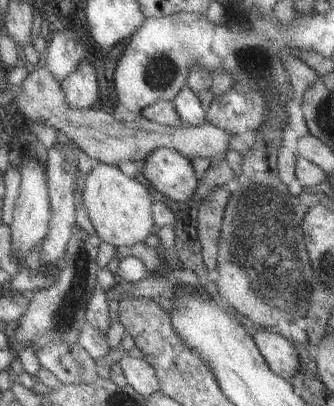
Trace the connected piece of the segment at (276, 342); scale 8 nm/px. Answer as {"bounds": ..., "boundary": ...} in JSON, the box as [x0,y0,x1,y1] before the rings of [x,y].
{"bounds":[252,328,300,382],"boundary":[[[263,328],[257,330],[252,339],[272,373],[290,382],[300,372],[298,353],[288,338]]]}

